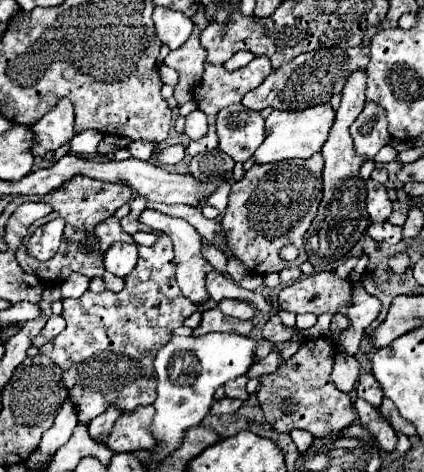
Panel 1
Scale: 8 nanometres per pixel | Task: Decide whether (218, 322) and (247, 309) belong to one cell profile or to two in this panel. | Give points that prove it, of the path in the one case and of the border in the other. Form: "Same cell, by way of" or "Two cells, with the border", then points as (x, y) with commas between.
Two cells, with the border (217, 307), (224, 314), (234, 317), (235, 319), (254, 319)

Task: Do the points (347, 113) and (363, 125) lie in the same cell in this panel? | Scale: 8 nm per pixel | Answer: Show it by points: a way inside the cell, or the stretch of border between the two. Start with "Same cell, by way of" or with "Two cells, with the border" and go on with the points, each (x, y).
Two cells, with the border (350, 128), (350, 126), (354, 123), (354, 120), (356, 120), (356, 118), (358, 118), (358, 116), (362, 113), (365, 103)

